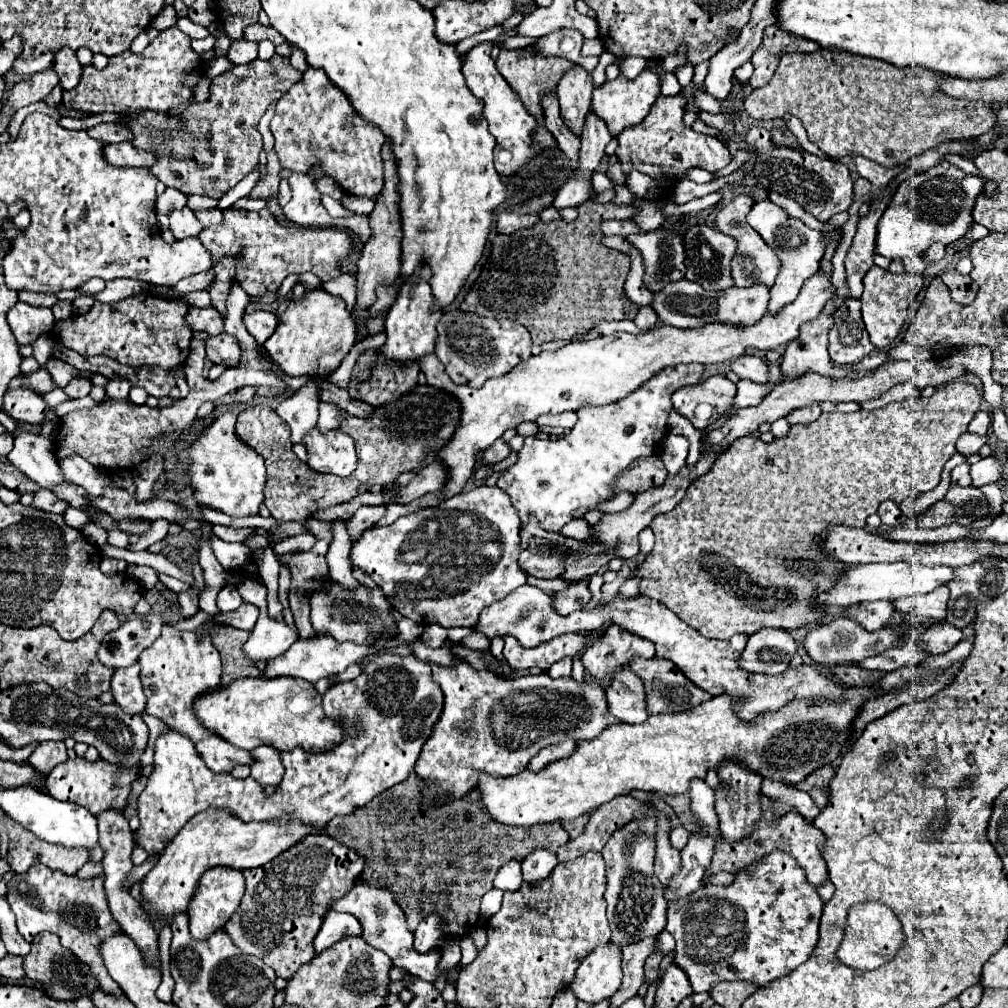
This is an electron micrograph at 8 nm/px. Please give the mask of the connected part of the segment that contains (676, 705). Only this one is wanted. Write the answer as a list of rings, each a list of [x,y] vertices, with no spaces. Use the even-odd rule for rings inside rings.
[[[637,658],[637,662],[629,662],[629,668],[643,680],[645,686],[645,706],[649,714],[667,714],[667,712],[683,712],[685,710],[685,702],[705,702],[711,696],[707,692],[703,692],[701,688],[697,688],[695,684],[691,684],[677,668],[673,662],[665,660],[665,658]]]

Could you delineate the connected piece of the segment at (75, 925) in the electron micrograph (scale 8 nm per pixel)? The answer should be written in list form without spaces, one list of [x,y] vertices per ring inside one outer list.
[[[35,864],[25,874],[15,874],[11,878],[7,902],[17,916],[17,930],[27,942],[33,942],[33,938],[45,930],[57,934],[61,944],[91,968],[91,972],[99,980],[99,984],[101,984],[99,988],[103,992],[123,994],[121,988],[117,986],[117,982],[113,982],[113,978],[109,978],[109,974],[103,966],[103,960],[99,956],[99,950],[97,950],[99,944],[103,942],[103,938],[121,932],[119,924],[113,920],[109,906],[107,906],[103,874],[99,874],[97,878],[83,880],[79,876],[67,876],[67,874],[51,870],[47,866]]]

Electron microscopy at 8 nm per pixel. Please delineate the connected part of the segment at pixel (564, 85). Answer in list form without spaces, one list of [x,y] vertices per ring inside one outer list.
[[[573,66],[557,86],[559,104],[561,104],[561,118],[565,126],[581,138],[581,130],[585,126],[585,118],[591,112],[591,94],[593,82],[591,74],[587,74],[581,66]]]

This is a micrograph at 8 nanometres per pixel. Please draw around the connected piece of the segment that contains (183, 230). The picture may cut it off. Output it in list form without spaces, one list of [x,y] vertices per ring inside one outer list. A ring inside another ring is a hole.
[[[185,208],[185,210],[173,210],[169,214],[169,222],[171,222],[171,232],[175,234],[177,240],[183,240],[183,238],[189,238],[189,236],[199,236],[199,232],[203,230],[201,222],[197,220],[195,212],[191,208]]]

